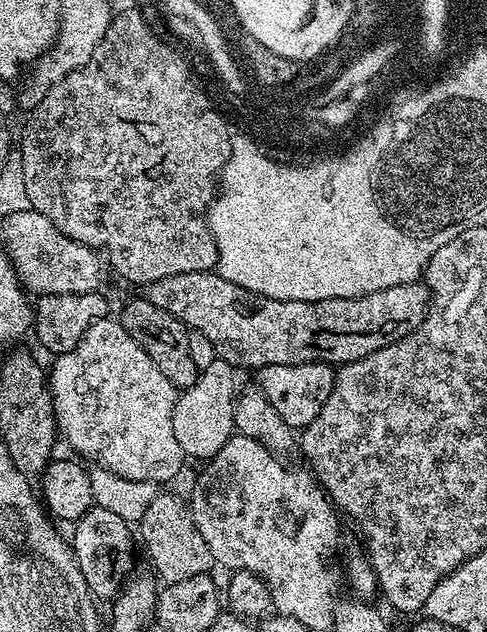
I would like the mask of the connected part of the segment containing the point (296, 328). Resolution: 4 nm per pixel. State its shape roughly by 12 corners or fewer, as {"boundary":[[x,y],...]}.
{"boundary":[[214,270],[145,285],[238,370],[351,364],[412,334],[422,282],[277,300]]}

